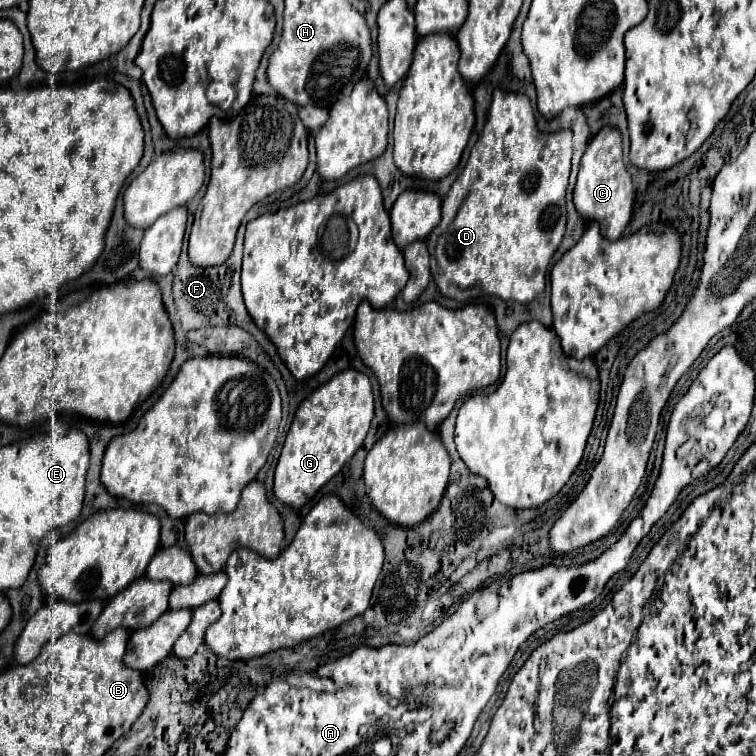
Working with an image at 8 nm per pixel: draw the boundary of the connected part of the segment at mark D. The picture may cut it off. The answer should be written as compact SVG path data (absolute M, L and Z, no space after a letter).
M495 89L493 93L493 103L489 109L489 117L487 117L487 125L479 137L479 141L475 143L475 147L471 149L469 161L465 165L465 169L461 171L461 175L455 179L455 183L451 185L449 193L443 199L443 217L441 223L431 231L429 239L427 239L427 247L429 253L435 257L435 283L439 287L439 291L445 297L453 297L453 299L469 299L475 297L479 293L487 293L487 295L495 295L499 299L505 301L517 301L517 303L529 303L533 301L543 289L545 289L545 271L549 267L549 259L553 257L555 249L559 247L563 233L565 233L565 223L567 223L567 209L565 209L565 189L567 189L567 179L569 179L569 171L571 171L571 153L573 153L573 145L571 145L573 133L569 129L557 131L557 133L541 133L537 129L537 121L529 103L527 95L521 93L513 93L513 91L503 91L503 89Z

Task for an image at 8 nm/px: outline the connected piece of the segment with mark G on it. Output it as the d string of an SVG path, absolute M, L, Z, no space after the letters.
M345 369L311 393L297 409L281 457L275 467L275 495L283 503L303 507L361 447L373 419L373 391L369 377L355 369Z

